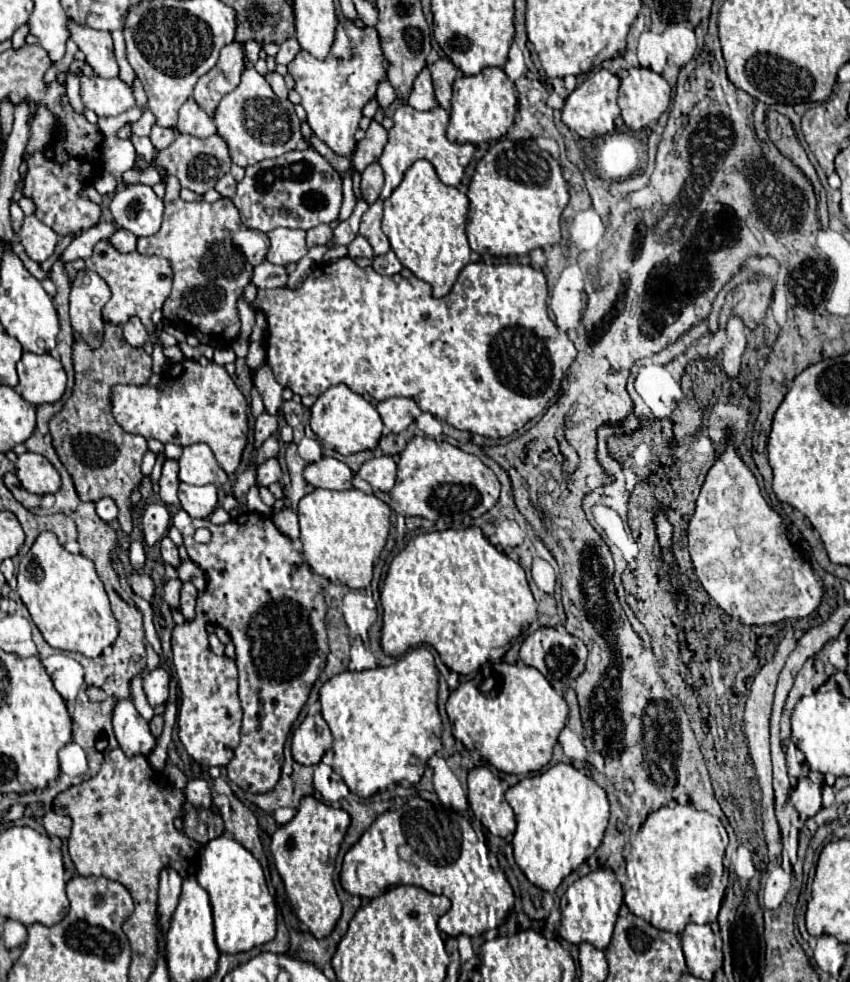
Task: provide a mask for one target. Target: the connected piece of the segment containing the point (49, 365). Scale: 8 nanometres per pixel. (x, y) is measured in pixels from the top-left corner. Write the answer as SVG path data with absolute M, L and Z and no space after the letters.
M23 352L21 362L17 364L19 386L17 392L33 406L53 404L65 392L65 370L59 360L51 354L33 354Z

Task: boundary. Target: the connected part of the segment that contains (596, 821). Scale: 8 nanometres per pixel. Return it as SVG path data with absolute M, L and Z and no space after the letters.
M555 764L537 776L523 778L507 790L505 798L517 820L511 842L515 862L531 884L549 892L597 850L609 822L605 790L571 764Z

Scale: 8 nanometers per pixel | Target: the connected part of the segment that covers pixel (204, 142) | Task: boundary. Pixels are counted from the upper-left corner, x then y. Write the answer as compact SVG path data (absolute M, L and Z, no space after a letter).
M179 134L171 146L157 152L157 164L167 172L179 178L181 188L189 188L197 194L205 194L211 190L221 176L225 176L231 168L231 158L227 144L221 136L213 134L209 138L197 138L191 134Z

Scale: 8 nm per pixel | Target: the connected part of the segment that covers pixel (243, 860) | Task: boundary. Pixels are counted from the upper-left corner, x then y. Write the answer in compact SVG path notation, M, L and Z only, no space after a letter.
M219 836L207 842L197 870L199 886L209 894L215 940L221 952L239 954L273 940L277 931L277 907L270 894L261 864L239 842Z

